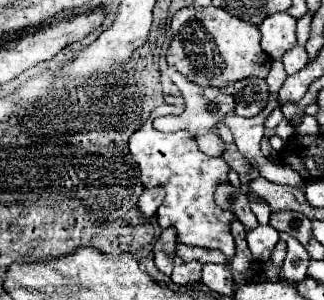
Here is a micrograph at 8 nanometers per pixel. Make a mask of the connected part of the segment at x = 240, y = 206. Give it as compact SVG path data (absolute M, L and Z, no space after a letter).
M219 183L219 187L215 189L215 201L223 209L231 209L237 215L237 219L245 225L245 229L251 229L257 225L257 217L253 215L249 205L249 195L243 193L239 187L231 183Z

